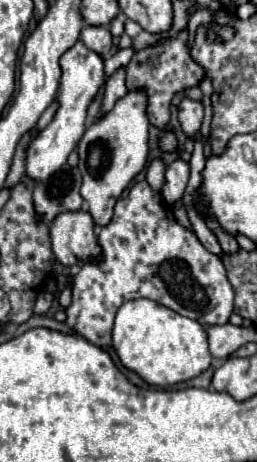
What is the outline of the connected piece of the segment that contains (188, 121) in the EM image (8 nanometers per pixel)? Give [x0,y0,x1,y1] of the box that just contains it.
[178,98,204,152]

